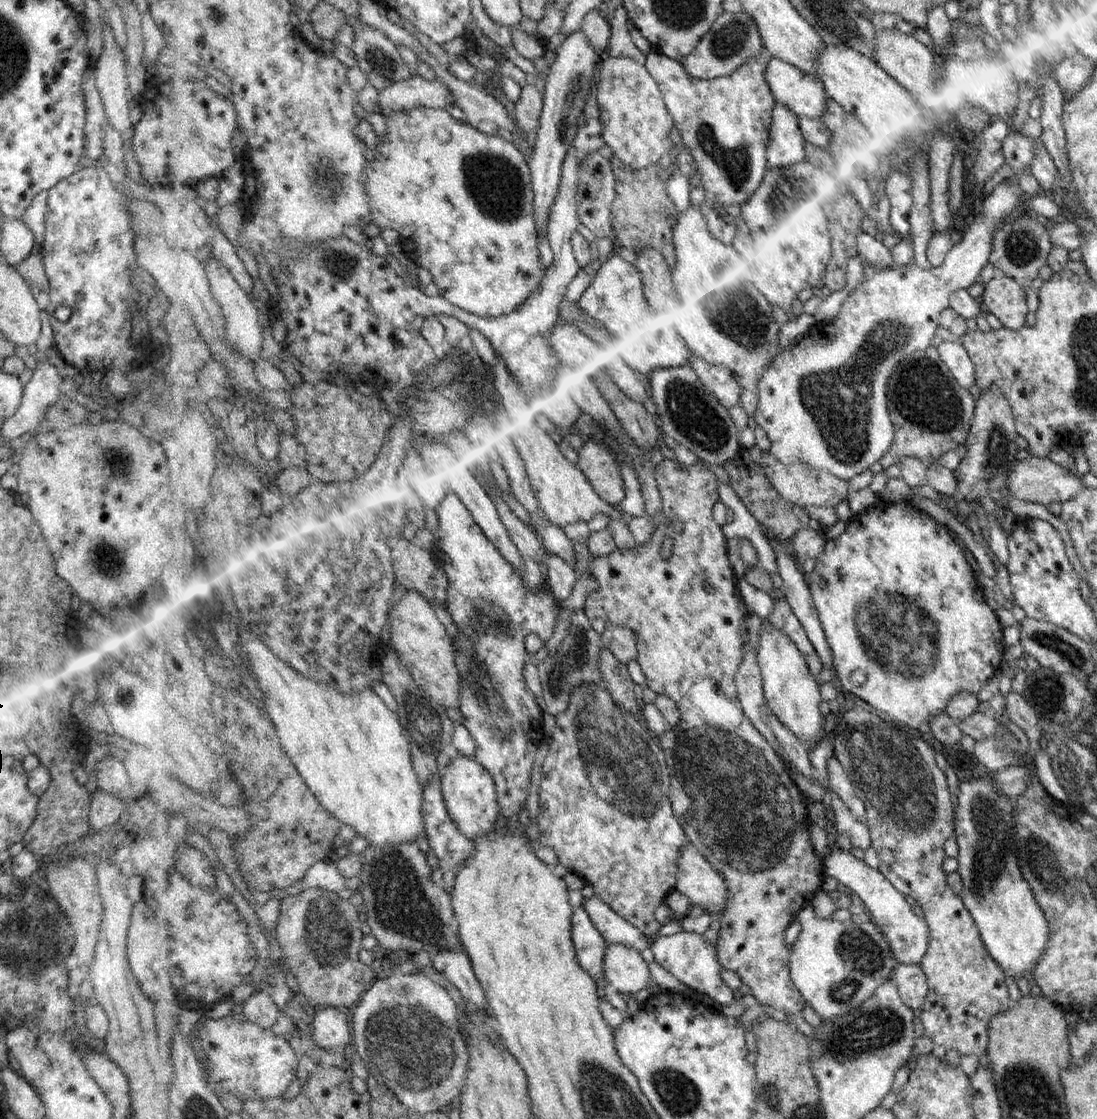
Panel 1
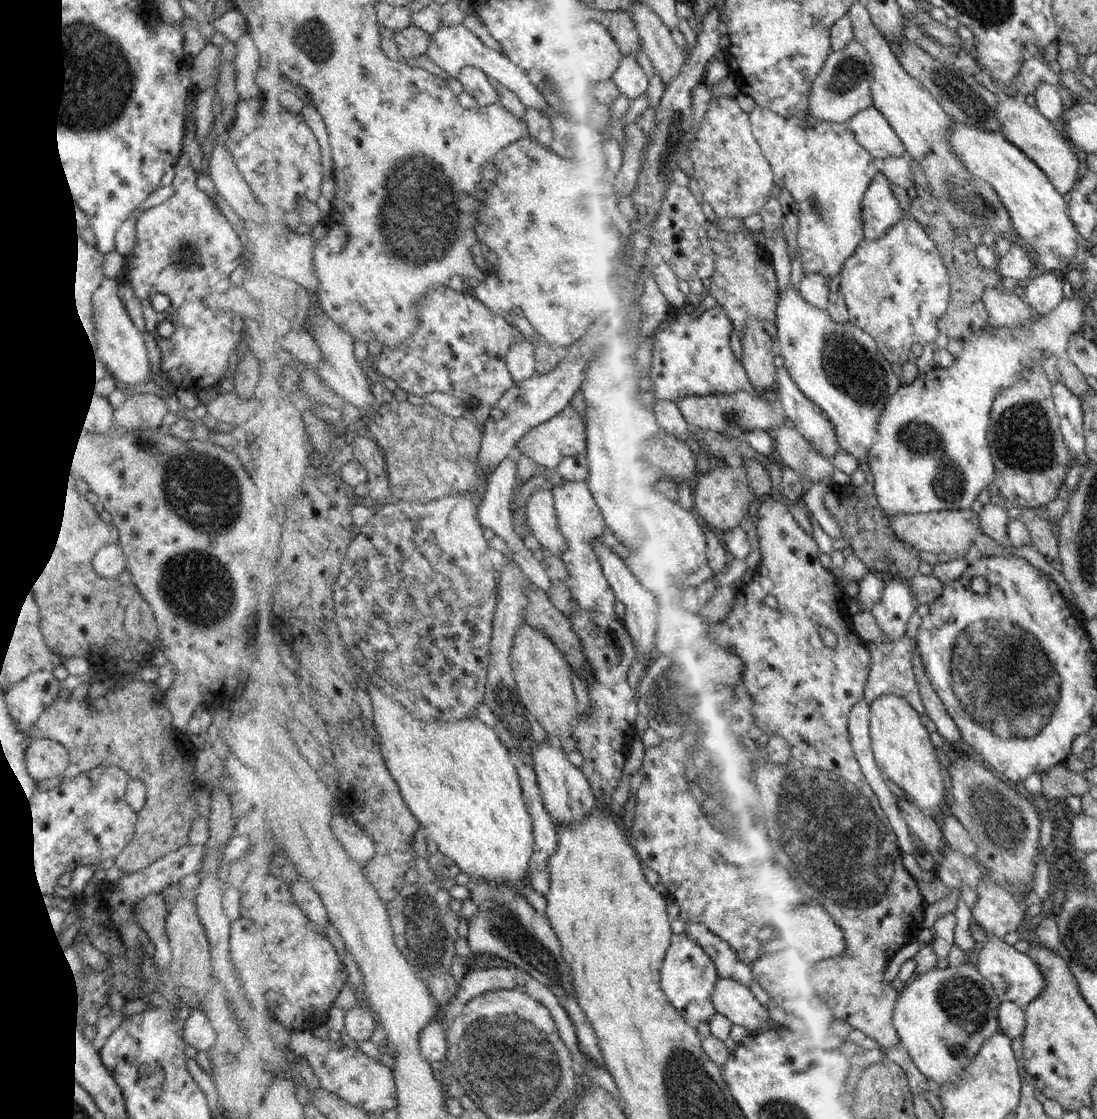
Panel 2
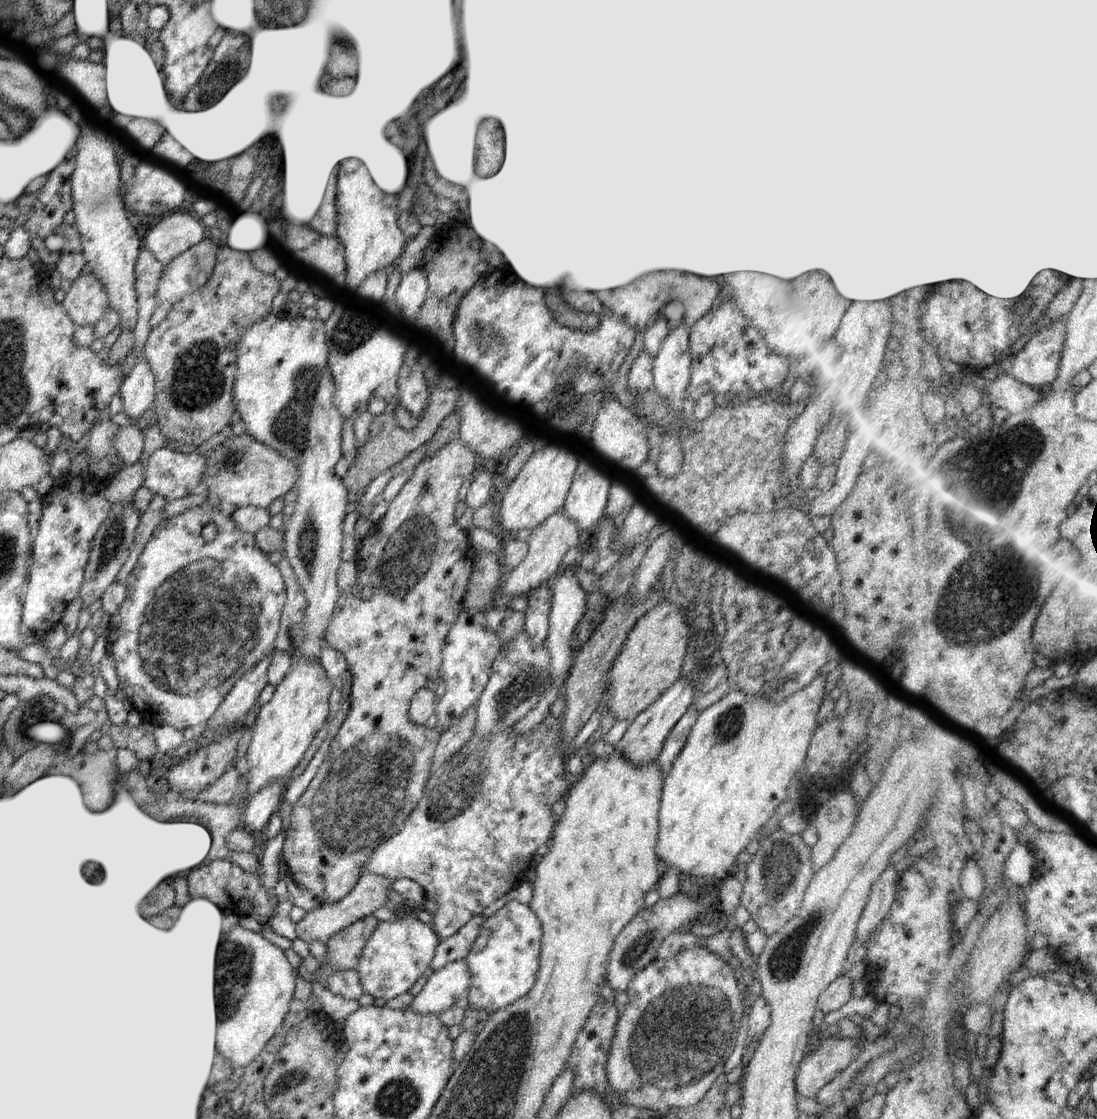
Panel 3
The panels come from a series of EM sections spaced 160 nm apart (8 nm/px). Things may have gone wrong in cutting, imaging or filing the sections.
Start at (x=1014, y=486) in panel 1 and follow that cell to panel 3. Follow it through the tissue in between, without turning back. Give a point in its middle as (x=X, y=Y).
(x=21, y=464)

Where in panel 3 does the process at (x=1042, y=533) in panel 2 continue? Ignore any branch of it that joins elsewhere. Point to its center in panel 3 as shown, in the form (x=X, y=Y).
(x=149, y=521)

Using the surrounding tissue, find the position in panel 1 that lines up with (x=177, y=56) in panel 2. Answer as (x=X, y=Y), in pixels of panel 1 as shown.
(x=82, y=34)

